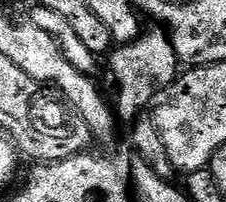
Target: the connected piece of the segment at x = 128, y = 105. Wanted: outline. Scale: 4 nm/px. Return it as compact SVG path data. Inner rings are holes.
M155 29L148 35L145 33L138 37L134 42L117 45L107 59L109 60L108 66L112 69L112 78L116 81L117 94L116 104L114 100L114 110L121 119L124 117L135 120L141 117L143 110L140 109L144 105L147 107L157 97L161 87L171 83L177 73L178 59L172 47L172 41L168 39L163 29Z

